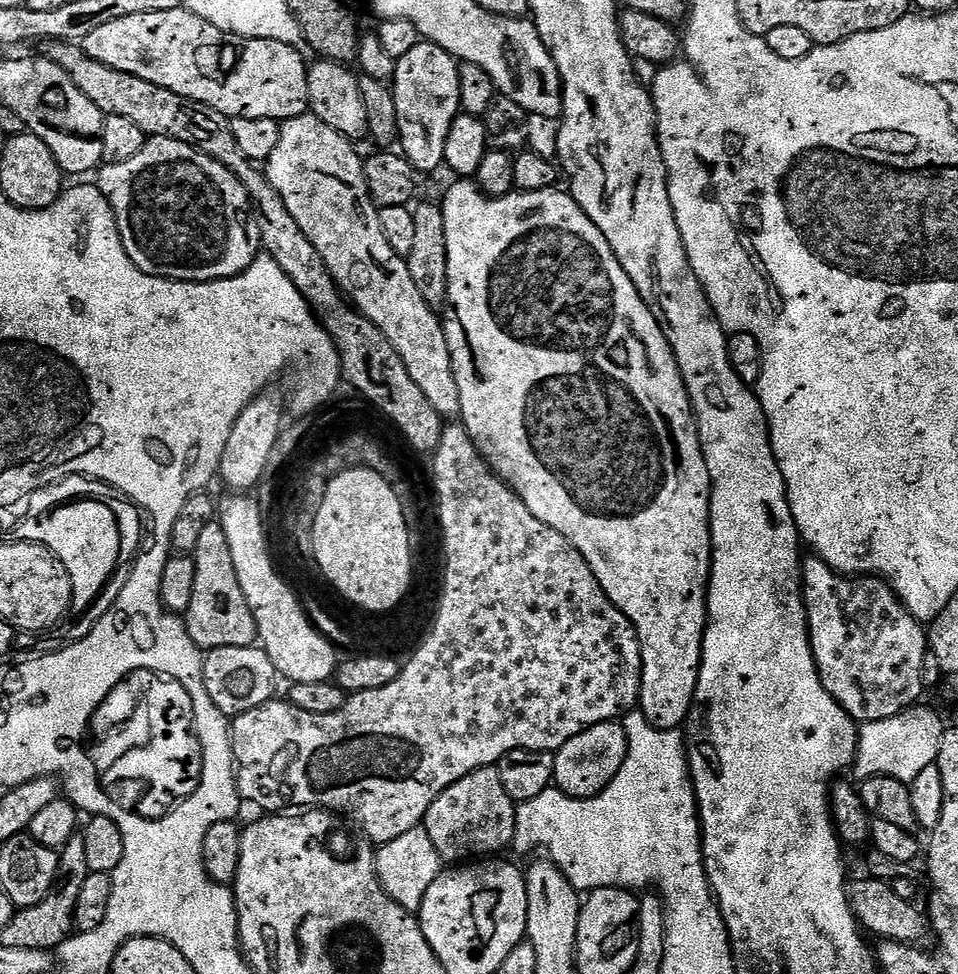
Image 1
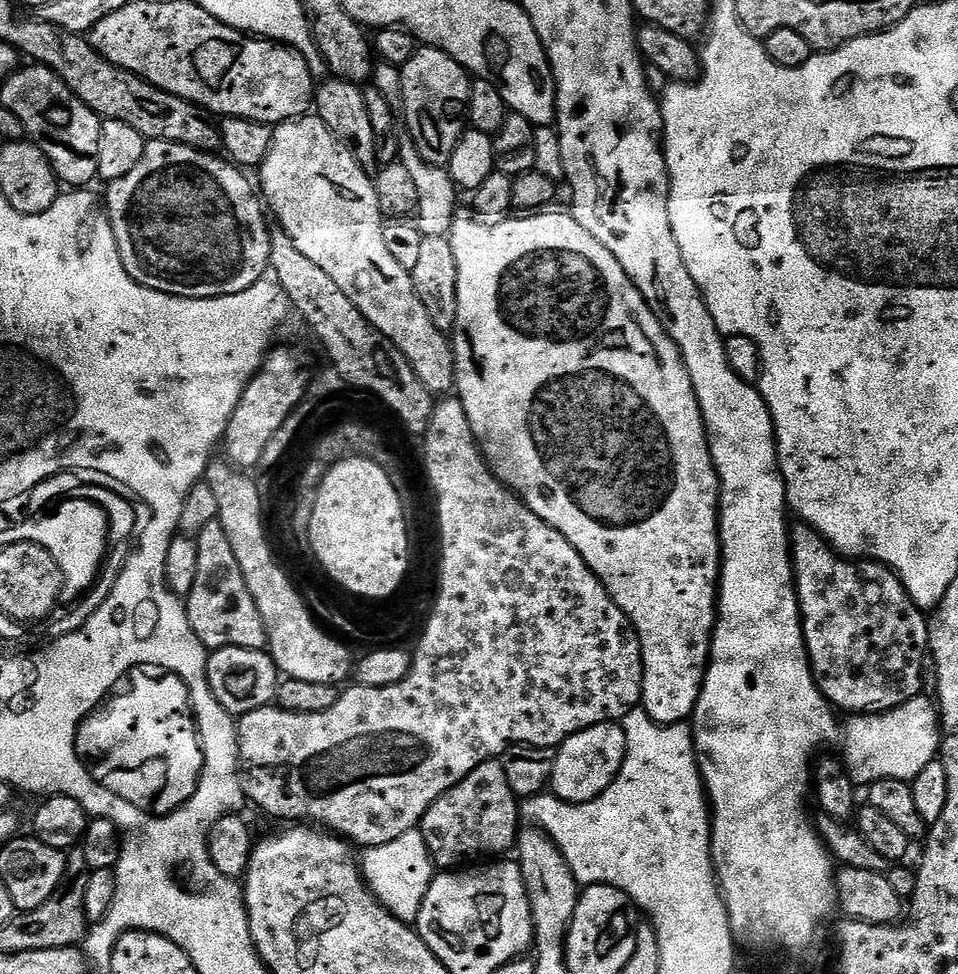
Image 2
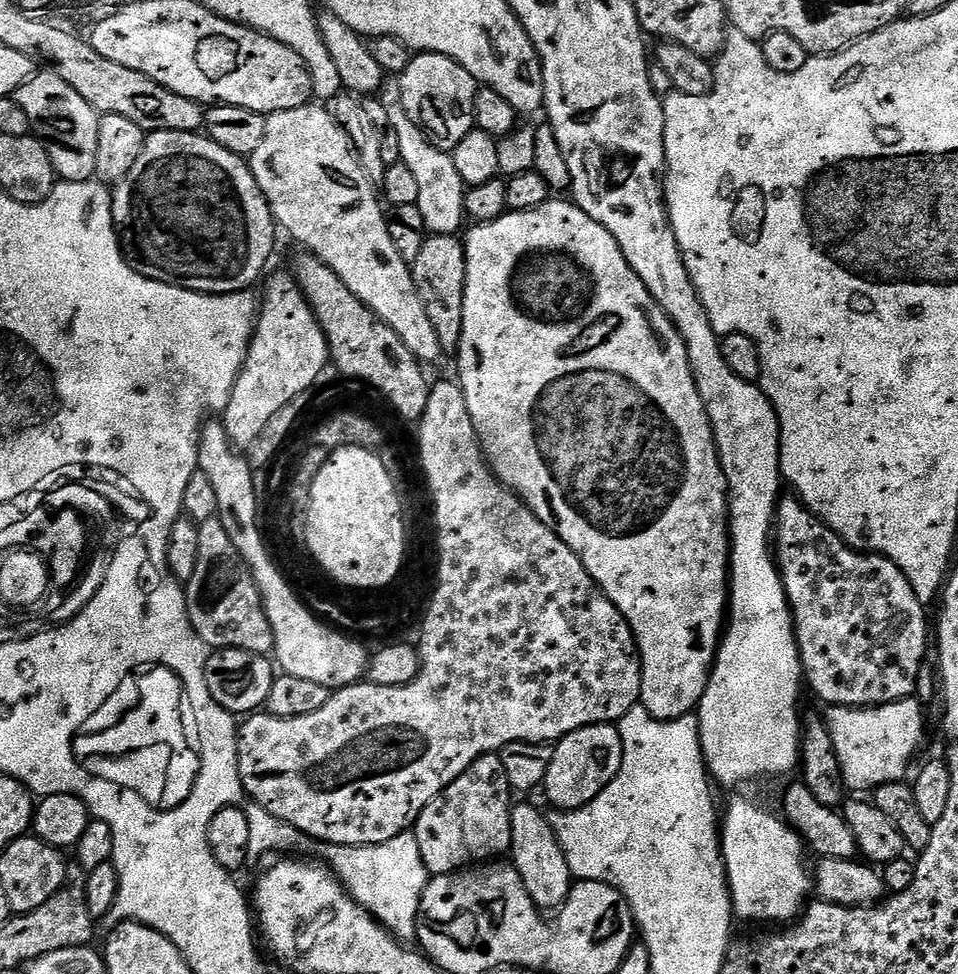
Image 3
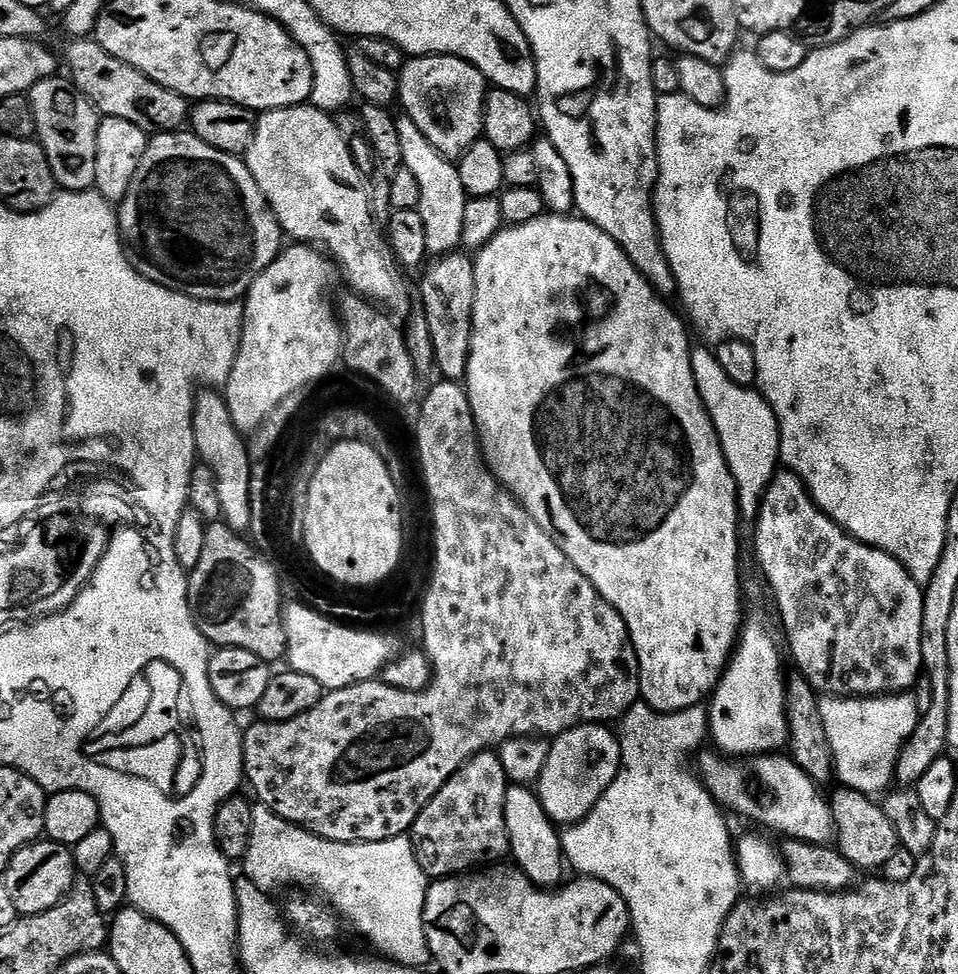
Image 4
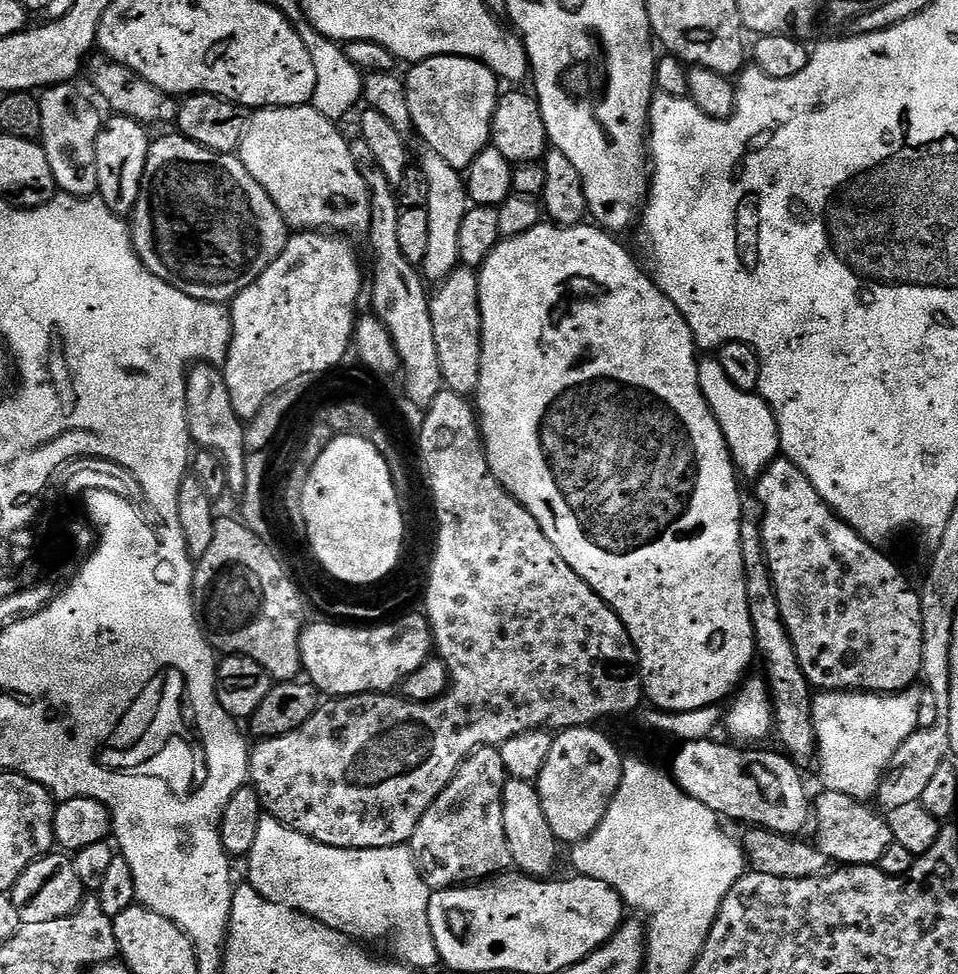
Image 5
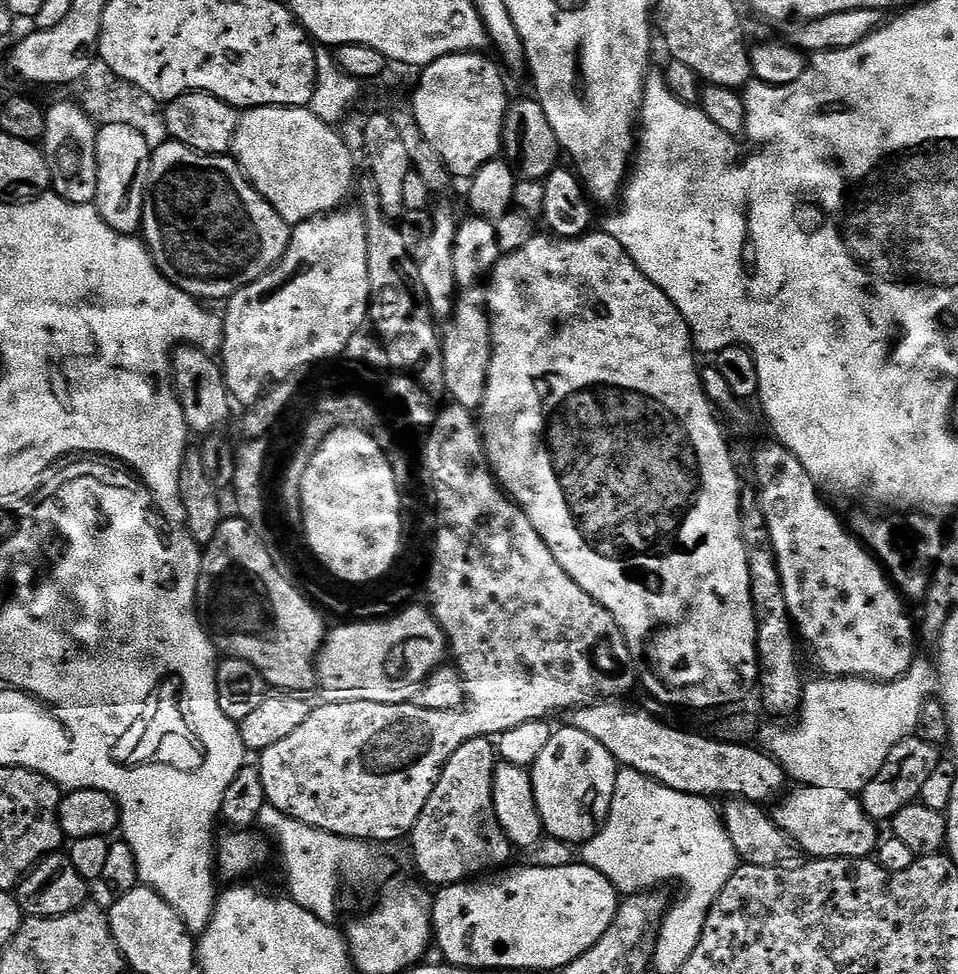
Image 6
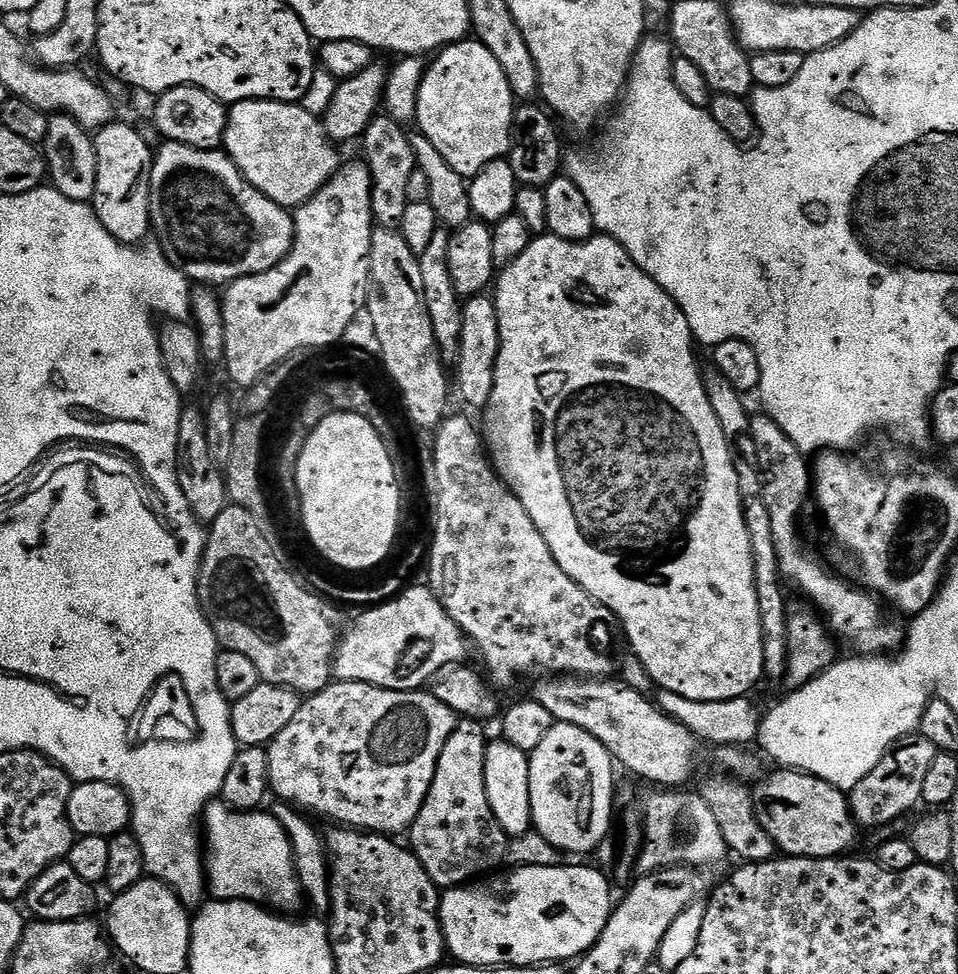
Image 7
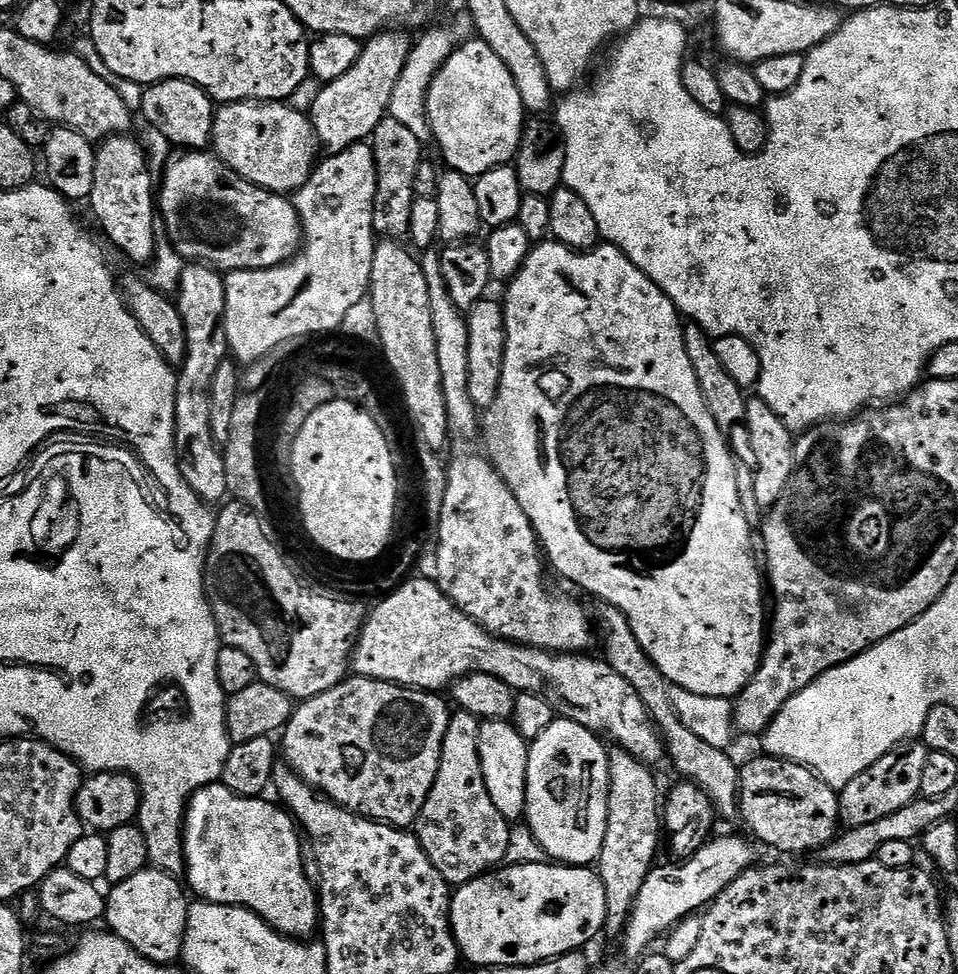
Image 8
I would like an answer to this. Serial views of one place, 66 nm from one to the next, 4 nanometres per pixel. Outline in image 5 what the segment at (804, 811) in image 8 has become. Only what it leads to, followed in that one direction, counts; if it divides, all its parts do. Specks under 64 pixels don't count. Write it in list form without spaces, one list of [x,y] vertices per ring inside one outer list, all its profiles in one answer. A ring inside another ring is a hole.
[[[827,790],[821,791],[821,793],[821,796],[815,797],[814,800],[814,828],[816,824],[814,843],[816,847],[828,855],[829,861],[840,866],[850,864],[879,865],[882,854],[886,854],[886,850],[890,850],[890,846],[894,843],[887,819],[879,811],[876,811],[877,813],[871,812],[865,801],[855,800],[850,794],[829,792]]]

